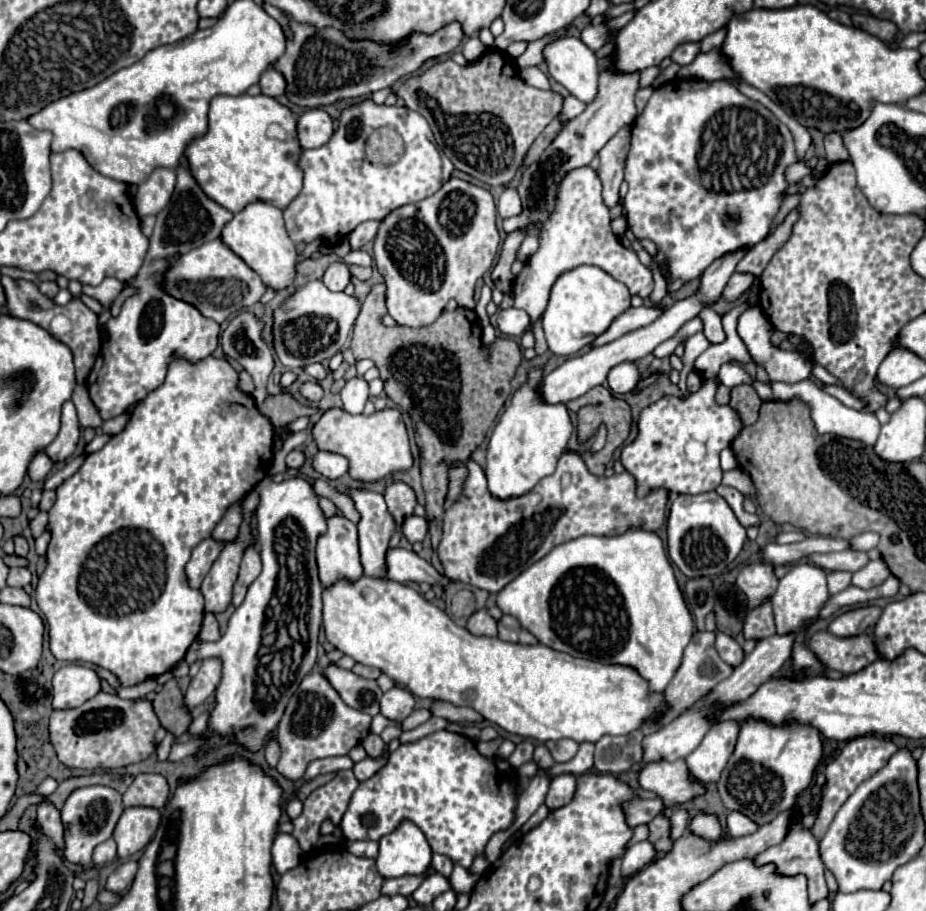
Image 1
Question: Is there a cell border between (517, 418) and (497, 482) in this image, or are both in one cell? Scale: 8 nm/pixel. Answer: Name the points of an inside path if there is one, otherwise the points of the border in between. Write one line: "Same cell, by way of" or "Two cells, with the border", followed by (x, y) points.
Same cell, by way of (497, 477)

